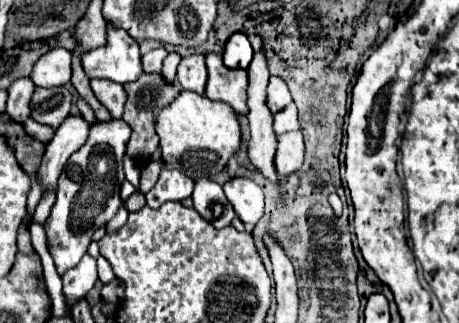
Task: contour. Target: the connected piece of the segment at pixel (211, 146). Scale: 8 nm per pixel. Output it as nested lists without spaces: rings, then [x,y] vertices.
[[[181,91],[179,97],[159,113],[155,129],[161,139],[163,161],[181,173],[187,173],[195,181],[219,175],[229,157],[241,149],[241,125],[237,113],[227,103],[209,101],[205,95],[191,91]]]

